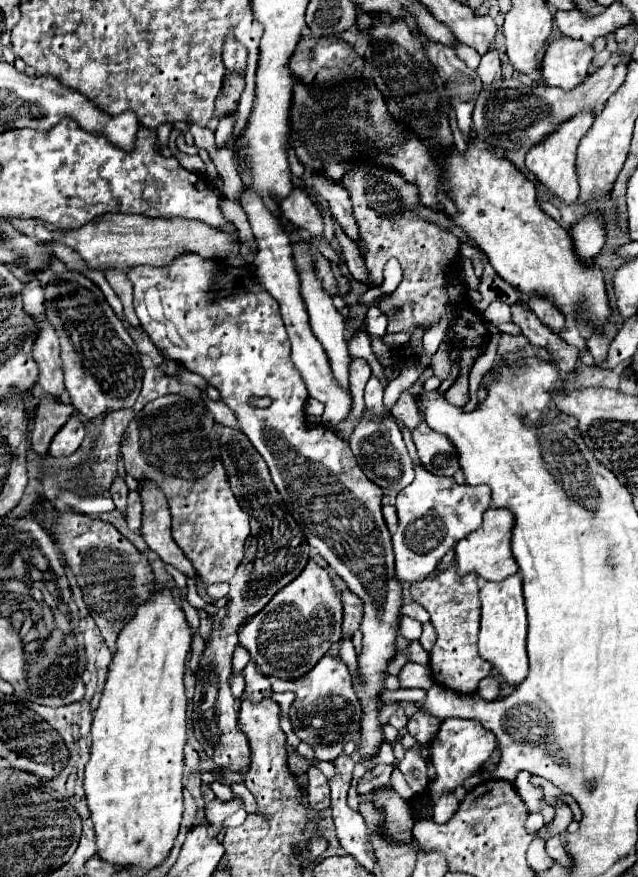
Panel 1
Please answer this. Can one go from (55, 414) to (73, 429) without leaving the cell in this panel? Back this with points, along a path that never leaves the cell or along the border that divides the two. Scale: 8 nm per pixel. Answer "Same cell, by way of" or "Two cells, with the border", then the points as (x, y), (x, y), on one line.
Two cells, with the border (47, 457), (52, 438), (67, 423), (69, 417), (76, 413)

